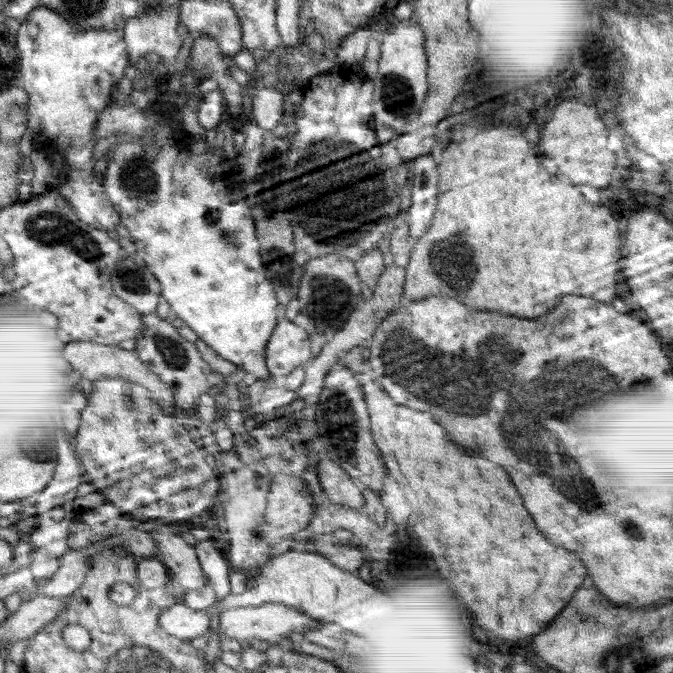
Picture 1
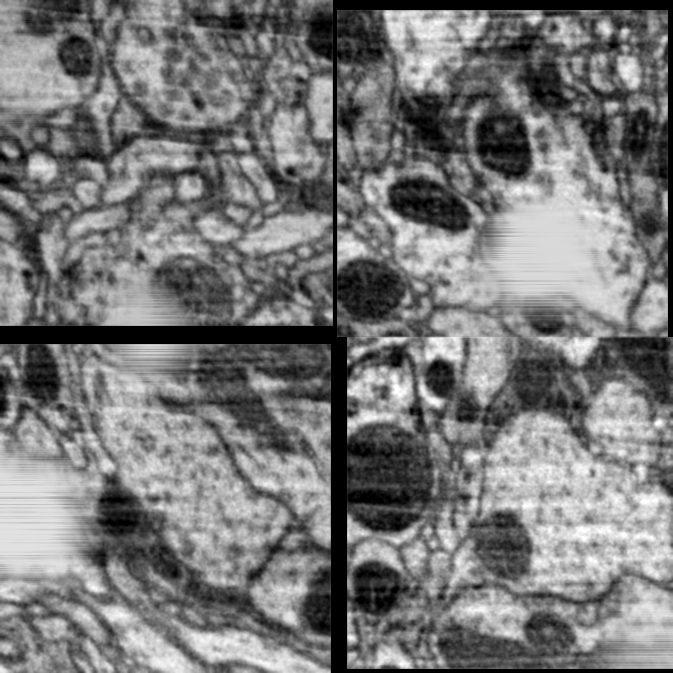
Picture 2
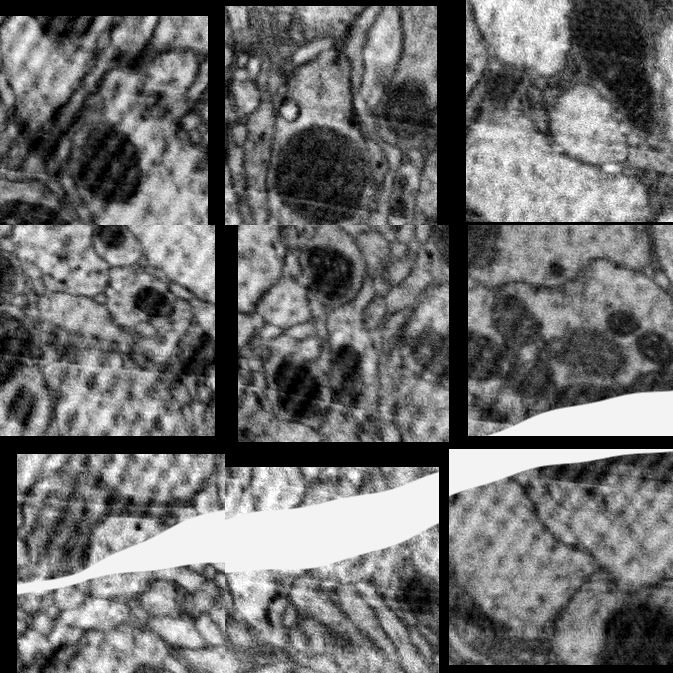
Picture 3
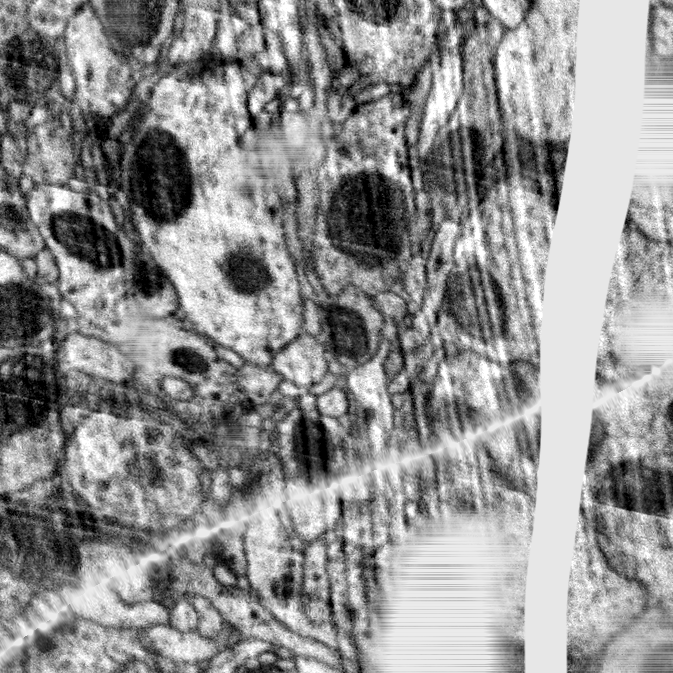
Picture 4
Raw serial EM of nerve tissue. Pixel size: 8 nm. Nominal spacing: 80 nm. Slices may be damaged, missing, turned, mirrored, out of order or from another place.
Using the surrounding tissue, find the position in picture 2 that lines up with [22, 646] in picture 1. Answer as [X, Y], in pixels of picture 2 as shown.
[67, 260]

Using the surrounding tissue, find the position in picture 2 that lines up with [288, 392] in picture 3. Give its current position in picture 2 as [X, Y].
[321, 37]

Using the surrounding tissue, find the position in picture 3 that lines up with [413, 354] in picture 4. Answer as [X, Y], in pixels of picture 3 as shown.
[396, 296]

